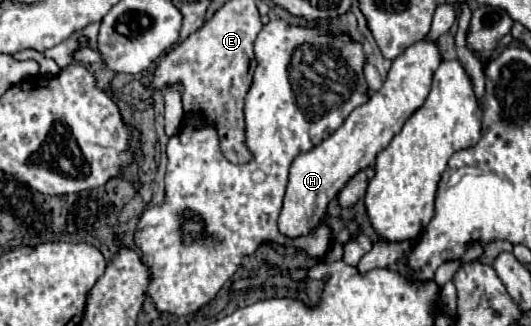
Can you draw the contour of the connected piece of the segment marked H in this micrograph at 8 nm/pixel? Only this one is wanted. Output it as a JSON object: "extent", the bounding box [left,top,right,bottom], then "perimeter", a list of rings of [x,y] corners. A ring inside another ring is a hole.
{"extent":[278,40,442,240],"perimeter":[[[422,40],[410,46],[402,56],[392,62],[384,86],[376,94],[372,94],[366,104],[352,110],[346,122],[330,138],[322,140],[318,146],[294,158],[290,166],[284,204],[278,216],[278,228],[286,238],[294,240],[310,234],[310,230],[314,230],[322,222],[330,200],[336,198],[342,186],[346,186],[346,182],[356,172],[374,164],[376,154],[390,144],[394,134],[402,130],[406,118],[414,114],[414,110],[418,110],[426,100],[432,74],[438,68],[440,60],[442,56],[434,42]]]}

